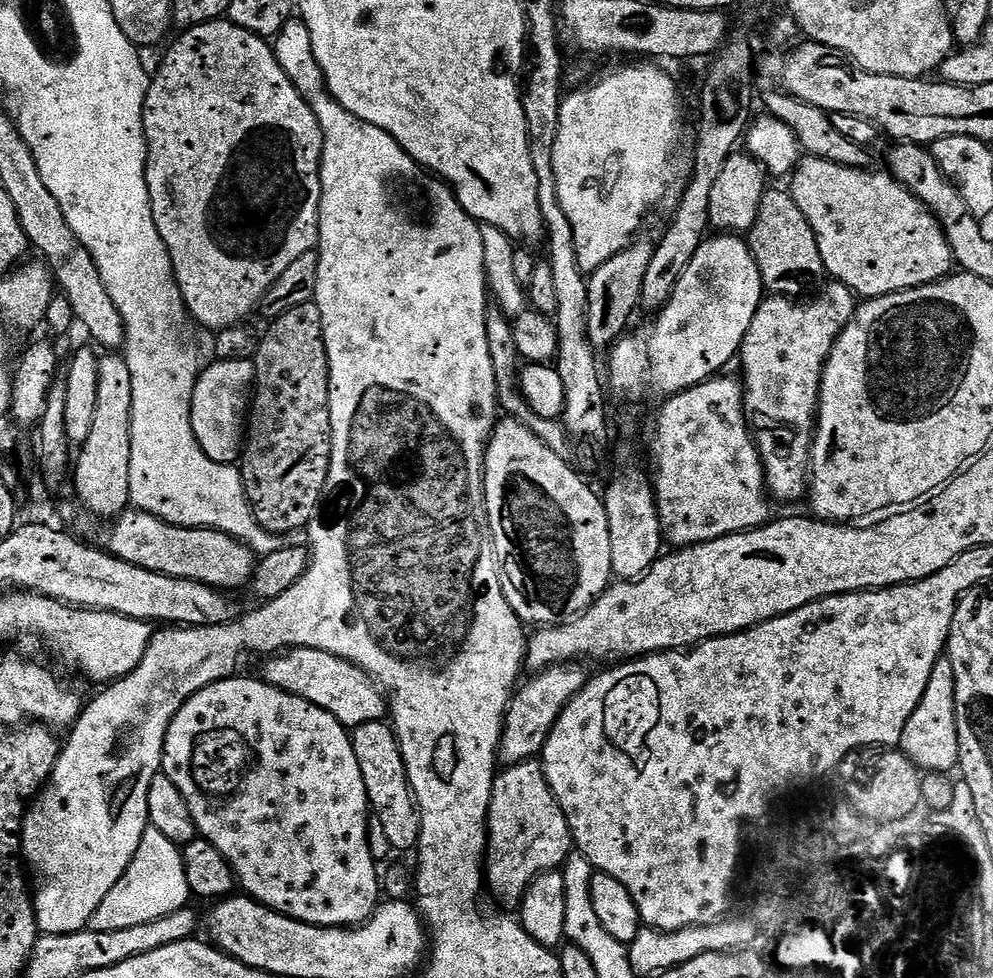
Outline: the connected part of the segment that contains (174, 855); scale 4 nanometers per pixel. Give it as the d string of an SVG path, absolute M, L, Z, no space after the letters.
M149 826L142 834L142 842L138 842L138 850L134 850L134 858L130 862L130 866L126 870L126 874L122 874L122 878L118 878L117 884L104 898L101 905L94 911L93 916L89 919L87 927L93 932L98 930L126 930L126 926L142 926L142 922L154 922L154 918L162 918L166 914L170 914L174 910L185 907L189 903L190 893L188 891L188 883L186 882L186 870L184 869L184 854L181 845L170 842L170 838L166 838L158 830L154 830Z

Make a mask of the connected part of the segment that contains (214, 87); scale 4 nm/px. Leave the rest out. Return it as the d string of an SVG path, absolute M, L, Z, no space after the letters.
M227 18L211 20L205 24L199 24L193 28L181 31L180 37L167 45L168 53L164 56L164 61L160 64L160 69L154 72L148 85L148 93L146 94L146 106L144 107L144 133L146 134L146 142L148 143L148 165L146 166L146 186L150 190L150 206L154 214L154 226L158 226L158 234L162 234L162 242L166 242L166 250L172 259L172 269L176 275L176 281L180 287L180 293L184 299L184 307L187 315L192 316L204 328L212 328L211 330L232 330L247 318L251 312L255 313L260 307L260 300L270 290L270 286L274 286L274 282L278 282L278 278L282 278L282 274L289 269L297 258L302 258L302 254L313 251L320 243L320 199L322 198L322 182L320 181L320 163L322 162L322 150L324 149L324 139L322 138L322 130L318 118L314 114L314 110L304 101L304 96L294 86L294 82L290 82L290 78L286 74L286 70L282 70L282 66L278 62L273 45L269 43L263 36L255 36L250 34L250 30L242 30L242 26L232 23Z

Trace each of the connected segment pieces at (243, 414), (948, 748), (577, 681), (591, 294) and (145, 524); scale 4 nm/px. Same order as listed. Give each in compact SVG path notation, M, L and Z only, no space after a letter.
M216 360L201 371L192 395L192 429L206 458L219 464L236 464L241 459L255 382L256 366L252 360Z
M941 658L934 666L934 670L930 670L930 682L926 682L926 694L922 694L922 702L918 702L914 714L910 714L910 722L906 722L906 730L902 730L898 748L924 772L951 773L959 765L954 666L950 666L948 659Z
M580 662L570 664L553 664L543 672L535 673L532 681L521 683L512 694L512 701L508 704L508 713L504 715L504 729L500 735L500 750L498 760L501 765L521 764L527 760L536 760L544 751L544 743L550 738L562 710L578 695L588 683L589 673L584 673L585 665Z
M637 238L626 250L614 254L610 262L602 262L598 270L588 276L588 343L597 350L611 349L612 345L629 331L636 308L641 307L642 282L646 282L646 269L654 258L655 243L650 239Z
M126 510L121 516L111 521L112 529L108 532L107 551L117 556L122 562L130 562L134 566L142 566L151 572L166 574L183 580L197 580L210 585L217 590L240 588L249 583L258 563L257 553L253 552L247 543L235 540L228 532L219 532L219 527L210 528L183 528L160 520L154 514L139 510Z

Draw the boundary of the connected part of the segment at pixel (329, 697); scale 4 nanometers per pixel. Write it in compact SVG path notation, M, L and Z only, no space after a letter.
M294 648L283 654L269 655L265 660L268 661L264 664L262 679L267 684L326 710L326 714L334 714L343 728L351 730L366 722L385 719L385 693L377 687L372 677L349 660L313 648Z

